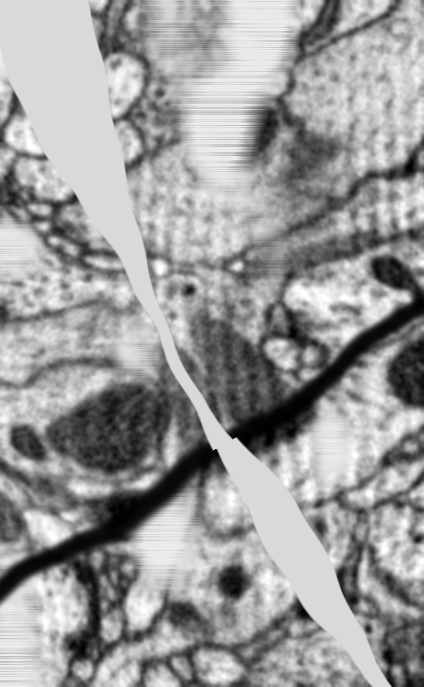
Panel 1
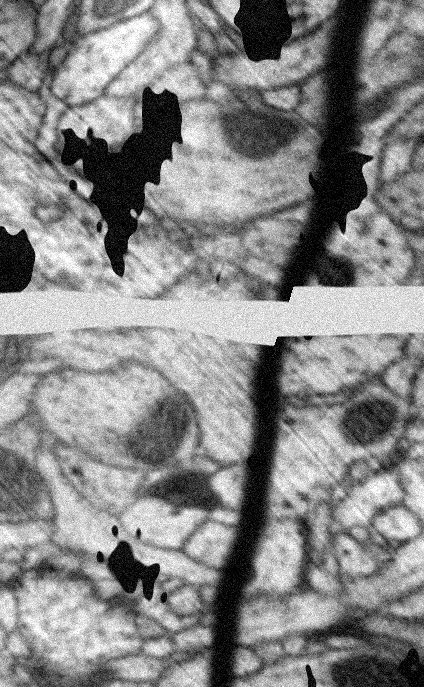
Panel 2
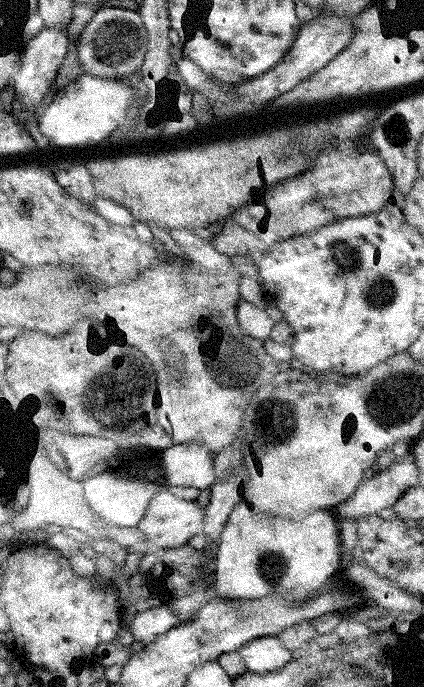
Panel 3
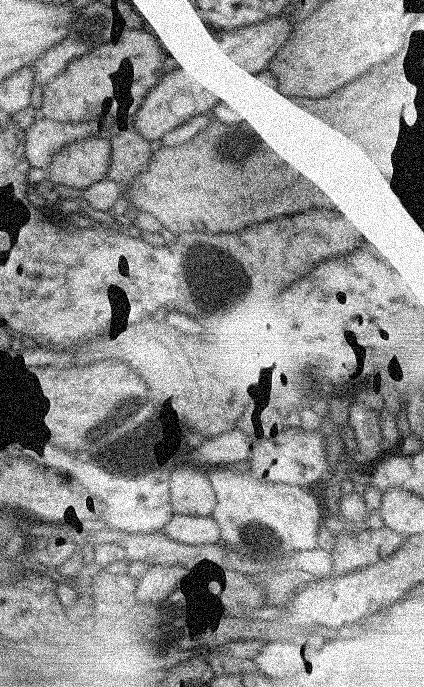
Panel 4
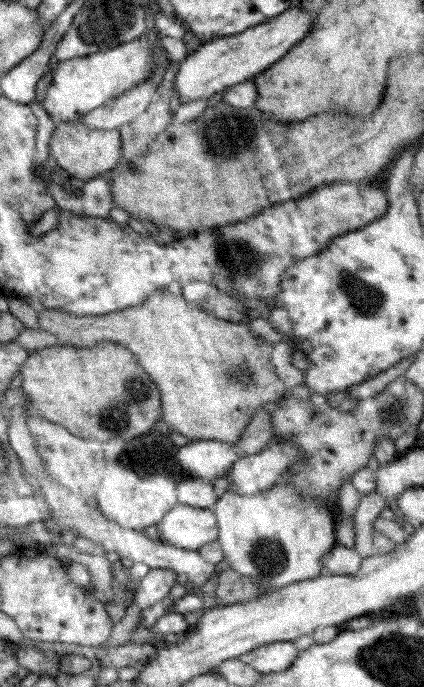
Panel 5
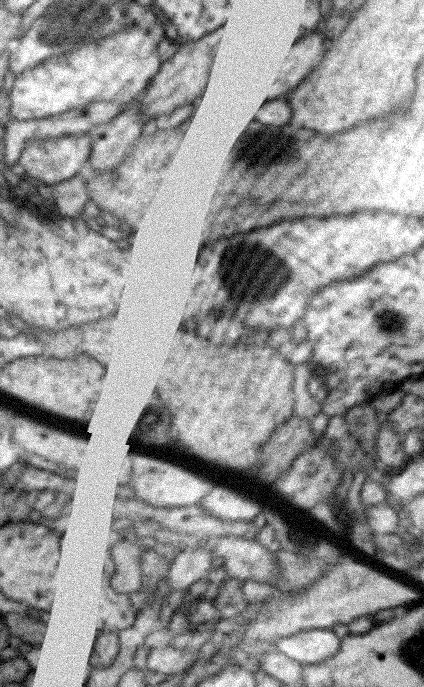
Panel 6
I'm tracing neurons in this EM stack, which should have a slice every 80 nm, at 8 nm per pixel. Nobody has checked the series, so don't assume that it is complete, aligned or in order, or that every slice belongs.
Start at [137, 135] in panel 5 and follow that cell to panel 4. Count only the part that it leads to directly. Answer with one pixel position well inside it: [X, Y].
[130, 153]

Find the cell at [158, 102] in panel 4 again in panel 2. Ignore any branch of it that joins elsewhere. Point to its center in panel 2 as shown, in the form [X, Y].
[283, 67]

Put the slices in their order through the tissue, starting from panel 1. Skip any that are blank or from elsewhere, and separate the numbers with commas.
1, 3, 2, 5, 6, 4

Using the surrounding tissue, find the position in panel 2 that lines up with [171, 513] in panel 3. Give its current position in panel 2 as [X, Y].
[210, 539]

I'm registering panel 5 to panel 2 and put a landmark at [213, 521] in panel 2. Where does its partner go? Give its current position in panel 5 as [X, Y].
[176, 503]

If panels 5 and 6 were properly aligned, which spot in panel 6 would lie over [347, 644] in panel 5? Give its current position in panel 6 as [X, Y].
[385, 636]

